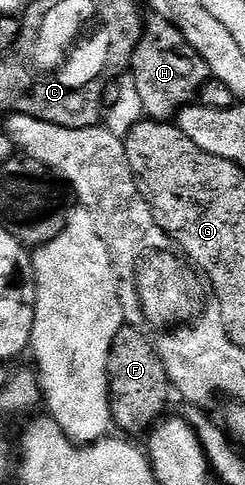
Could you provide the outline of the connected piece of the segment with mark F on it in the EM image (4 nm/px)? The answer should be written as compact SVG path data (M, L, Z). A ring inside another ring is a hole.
M122 326L115 336L109 357L109 403L114 427L118 431L121 429L120 433L125 436L152 431L166 413L169 394L171 383L163 368L163 360L157 355L157 347L134 326Z

